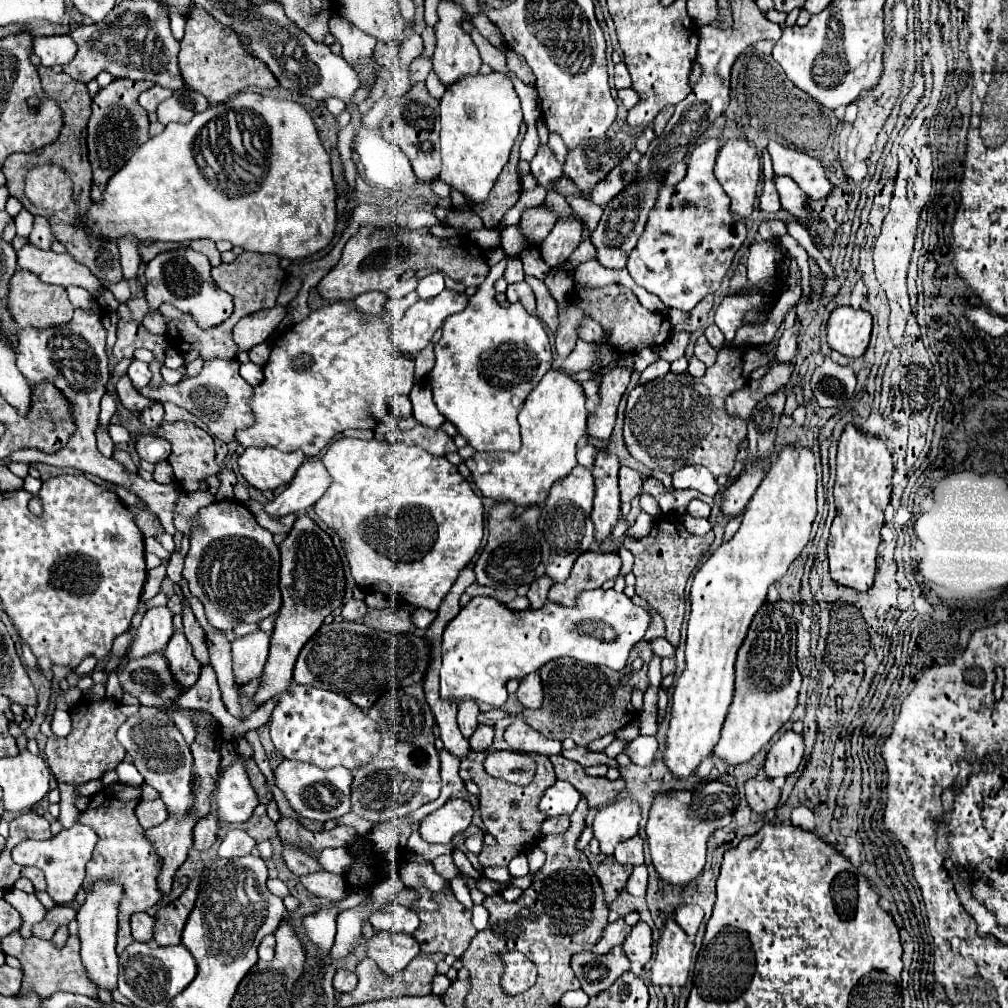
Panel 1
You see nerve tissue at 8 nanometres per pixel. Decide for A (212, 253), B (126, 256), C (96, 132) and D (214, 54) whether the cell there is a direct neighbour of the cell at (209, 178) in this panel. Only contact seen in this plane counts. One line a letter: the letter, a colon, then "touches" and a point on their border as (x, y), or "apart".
A: touches (202, 238)
B: touches (127, 235)
C: touches (126, 162)
D: touches (232, 96)

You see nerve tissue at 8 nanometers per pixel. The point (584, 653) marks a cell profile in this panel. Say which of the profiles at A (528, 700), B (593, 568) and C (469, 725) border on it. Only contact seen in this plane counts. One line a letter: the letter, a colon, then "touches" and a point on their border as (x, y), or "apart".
A: touches (528, 674)
B: touches (574, 598)
C: touches (469, 699)

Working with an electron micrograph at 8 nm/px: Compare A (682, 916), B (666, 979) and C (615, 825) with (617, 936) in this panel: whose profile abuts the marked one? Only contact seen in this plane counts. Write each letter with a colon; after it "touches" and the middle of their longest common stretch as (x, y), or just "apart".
A: apart
B: apart
C: apart

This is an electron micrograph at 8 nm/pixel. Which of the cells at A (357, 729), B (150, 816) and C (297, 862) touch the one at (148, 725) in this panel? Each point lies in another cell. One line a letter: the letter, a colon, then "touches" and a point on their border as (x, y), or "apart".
A: apart
B: touches (164, 805)
C: apart

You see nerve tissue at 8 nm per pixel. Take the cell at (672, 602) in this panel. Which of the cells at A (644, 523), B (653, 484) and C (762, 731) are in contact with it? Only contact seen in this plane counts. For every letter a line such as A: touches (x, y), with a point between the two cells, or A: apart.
A: touches (645, 535)
B: touches (672, 513)
C: apart

